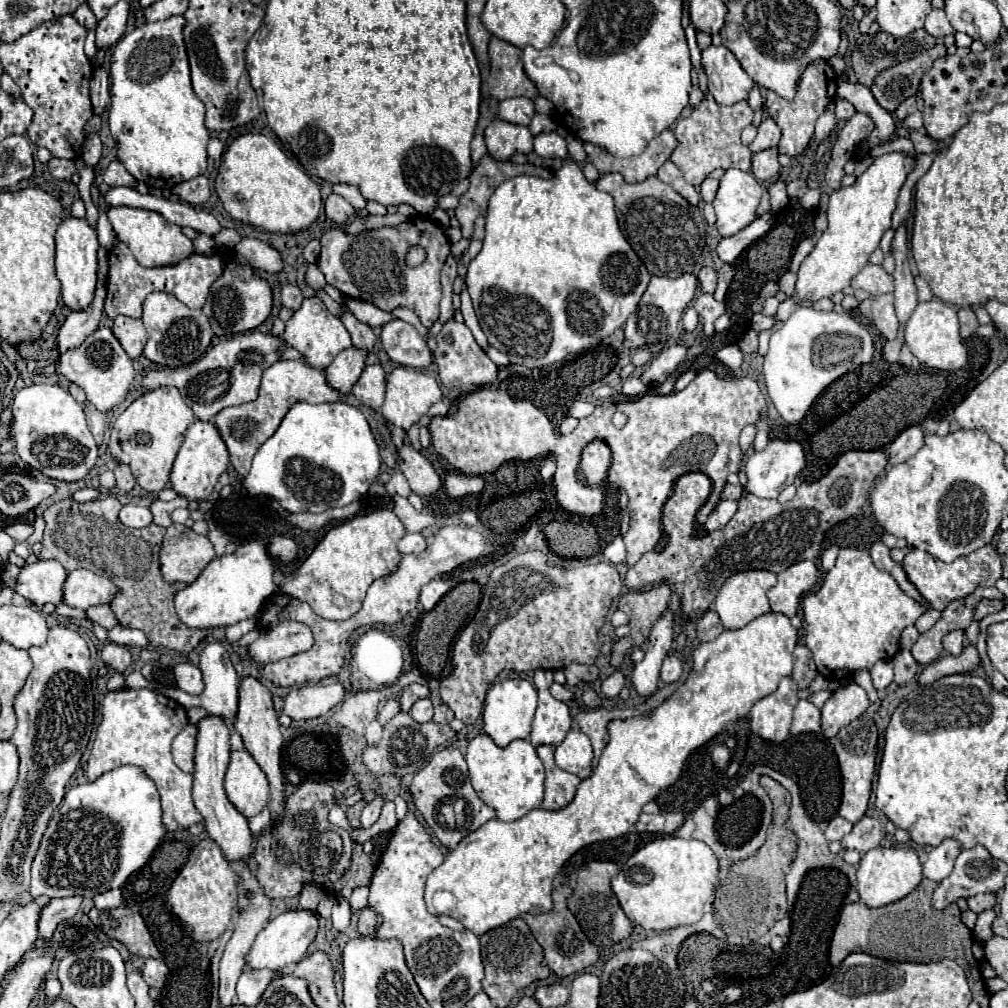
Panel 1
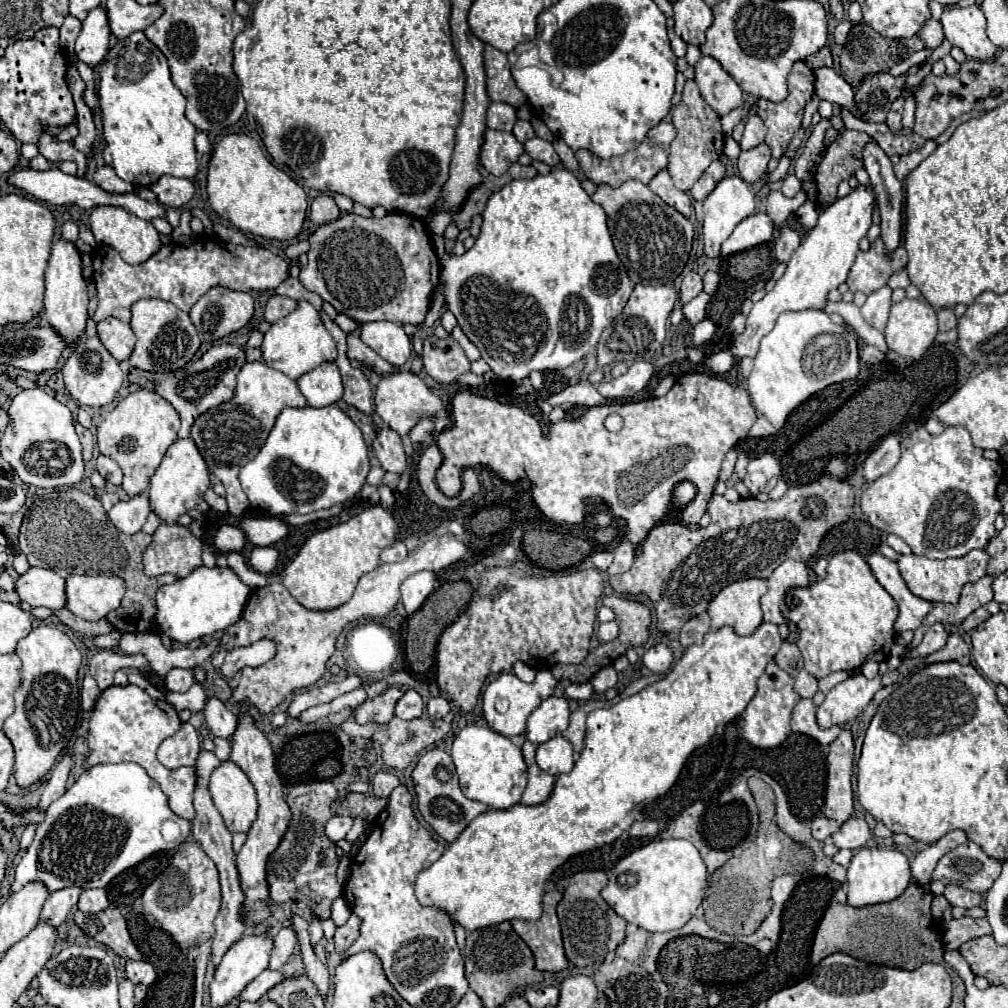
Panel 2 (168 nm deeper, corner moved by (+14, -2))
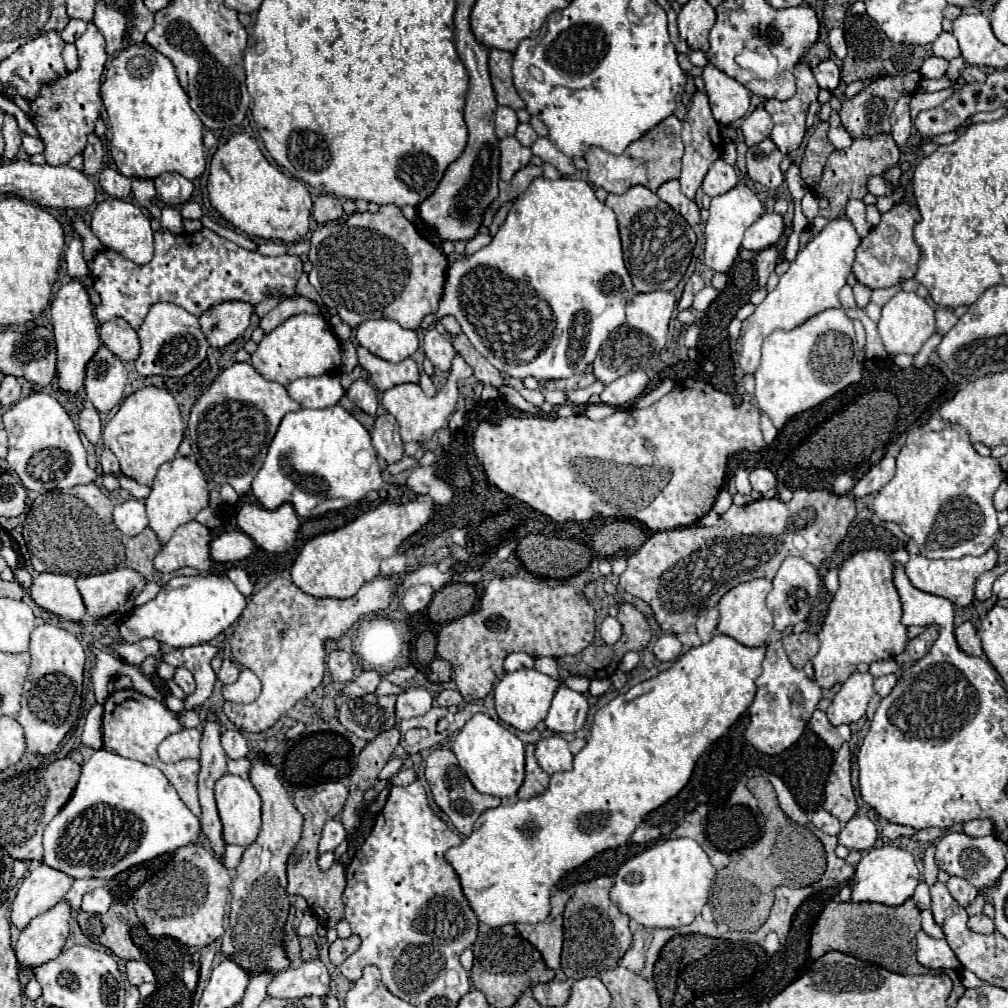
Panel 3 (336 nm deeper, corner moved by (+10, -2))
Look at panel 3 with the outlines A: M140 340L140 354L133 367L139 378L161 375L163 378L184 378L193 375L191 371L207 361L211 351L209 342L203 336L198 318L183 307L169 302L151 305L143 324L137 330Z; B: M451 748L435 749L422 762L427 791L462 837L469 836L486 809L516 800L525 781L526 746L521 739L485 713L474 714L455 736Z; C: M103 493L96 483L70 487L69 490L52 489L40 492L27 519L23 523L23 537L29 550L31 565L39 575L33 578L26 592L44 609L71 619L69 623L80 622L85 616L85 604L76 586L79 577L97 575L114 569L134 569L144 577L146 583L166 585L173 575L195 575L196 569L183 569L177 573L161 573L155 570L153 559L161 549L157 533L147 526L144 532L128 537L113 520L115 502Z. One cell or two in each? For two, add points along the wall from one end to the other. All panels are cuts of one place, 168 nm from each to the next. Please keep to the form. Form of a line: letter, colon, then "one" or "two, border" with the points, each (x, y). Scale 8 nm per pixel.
A: one
B: two, border (453, 751), (458, 765), (478, 791), (483, 794), (497, 796), (505, 802)
C: two, border (39, 573), (48, 571), (68, 574), (75, 580)

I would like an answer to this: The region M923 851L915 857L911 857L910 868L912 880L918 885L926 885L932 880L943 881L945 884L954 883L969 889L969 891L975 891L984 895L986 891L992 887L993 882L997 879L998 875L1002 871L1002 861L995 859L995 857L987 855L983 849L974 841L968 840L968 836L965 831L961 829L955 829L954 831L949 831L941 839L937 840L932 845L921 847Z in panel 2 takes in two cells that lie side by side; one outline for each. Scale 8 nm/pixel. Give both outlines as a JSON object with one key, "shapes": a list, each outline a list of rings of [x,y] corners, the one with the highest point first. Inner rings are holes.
{"shapes":[[[[955,829],[949,831],[941,839],[937,840],[932,845],[923,846],[921,853],[915,857],[911,857],[910,868],[912,880],[918,885],[926,885],[932,881],[931,874],[933,868],[937,866],[939,859],[959,845],[966,843],[968,836],[965,831],[961,829]]],[[[967,840],[945,853],[933,868],[932,880],[954,883],[984,895],[1002,871],[1002,861]]]]}

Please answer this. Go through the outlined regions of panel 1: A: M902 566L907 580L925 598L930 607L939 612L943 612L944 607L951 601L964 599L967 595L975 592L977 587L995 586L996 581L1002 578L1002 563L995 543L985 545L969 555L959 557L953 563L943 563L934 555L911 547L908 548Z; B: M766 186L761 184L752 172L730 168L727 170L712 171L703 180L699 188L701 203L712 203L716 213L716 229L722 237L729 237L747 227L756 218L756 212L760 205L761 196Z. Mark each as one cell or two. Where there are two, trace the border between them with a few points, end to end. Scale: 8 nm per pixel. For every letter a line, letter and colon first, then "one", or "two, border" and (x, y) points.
A: one
B: two, border (724, 170), (719, 179), (712, 202)

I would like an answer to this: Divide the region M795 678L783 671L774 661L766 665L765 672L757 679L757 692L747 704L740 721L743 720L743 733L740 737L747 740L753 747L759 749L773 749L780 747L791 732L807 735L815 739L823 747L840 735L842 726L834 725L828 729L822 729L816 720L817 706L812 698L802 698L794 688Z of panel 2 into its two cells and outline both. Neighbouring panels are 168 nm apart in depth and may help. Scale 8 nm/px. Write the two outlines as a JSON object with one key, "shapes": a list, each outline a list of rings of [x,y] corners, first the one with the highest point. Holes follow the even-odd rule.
{"shapes":[[[[774,661],[766,665],[765,672],[757,679],[757,692],[747,704],[740,721],[743,720],[743,733],[740,737],[747,740],[753,747],[773,749],[780,747],[792,732],[791,718],[793,708],[801,700],[794,688],[795,678],[783,671]]],[[[801,698],[797,706],[793,708],[791,729],[794,733],[807,735],[815,739],[823,747],[827,748],[830,743],[840,735],[842,726],[834,725],[828,729],[822,729],[816,720],[817,706],[812,698]]]]}

